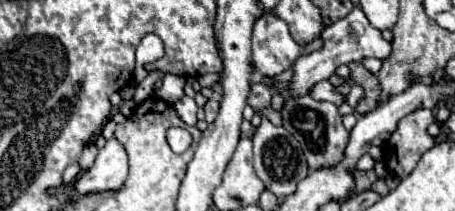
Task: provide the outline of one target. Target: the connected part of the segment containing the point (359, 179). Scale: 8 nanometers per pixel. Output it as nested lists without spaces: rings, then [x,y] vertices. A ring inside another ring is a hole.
[[[353,170],[353,176],[355,176],[355,182],[357,186],[353,188],[353,194],[359,194],[359,192],[365,192],[365,190],[371,190],[373,182],[379,180],[377,172],[375,170],[367,170],[367,172],[361,172],[361,170]]]

